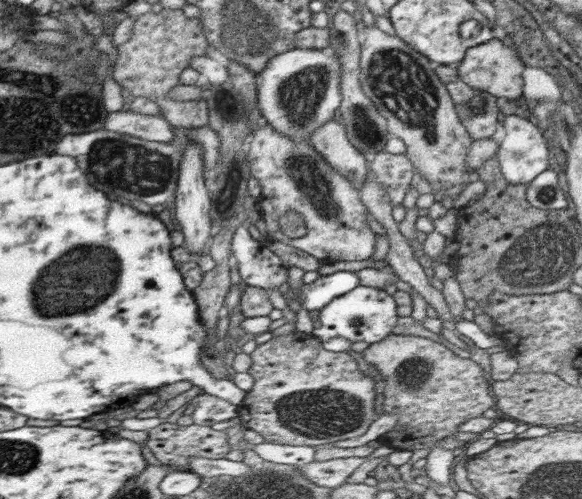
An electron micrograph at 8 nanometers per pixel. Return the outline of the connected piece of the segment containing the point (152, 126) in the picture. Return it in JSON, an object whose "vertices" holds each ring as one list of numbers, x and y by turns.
{"vertices":[[121,110,108,113,104,129,147,141,167,143,173,140,171,126,163,116]]}

